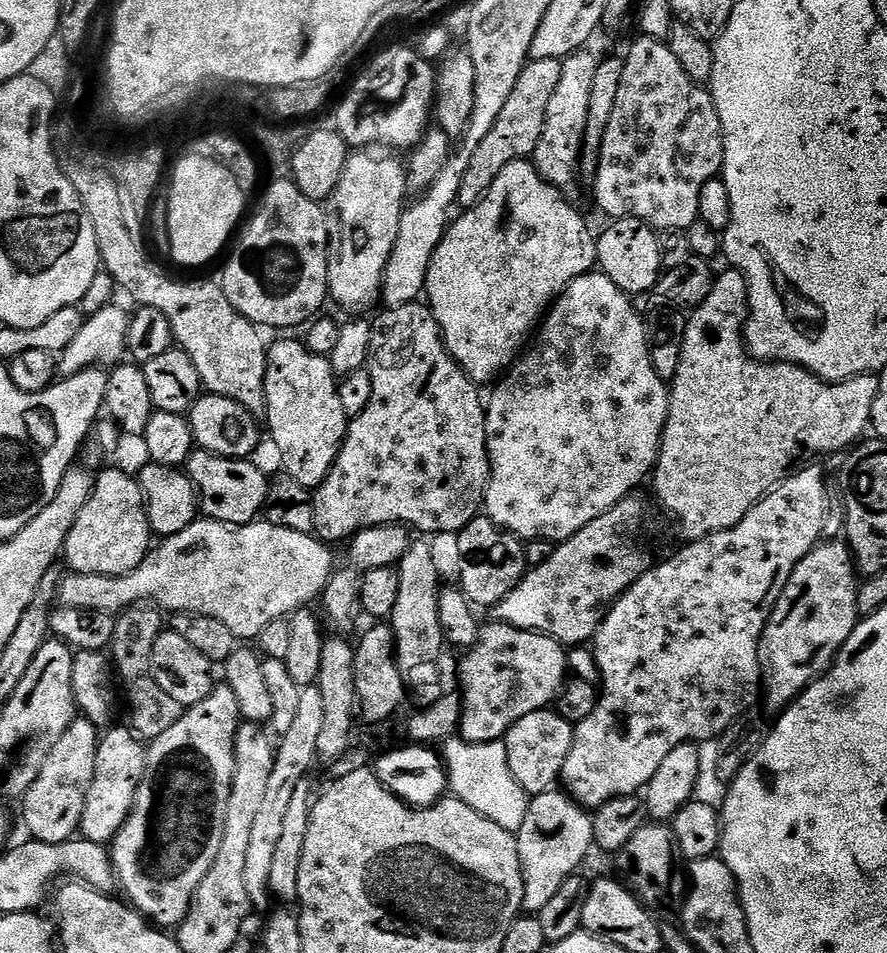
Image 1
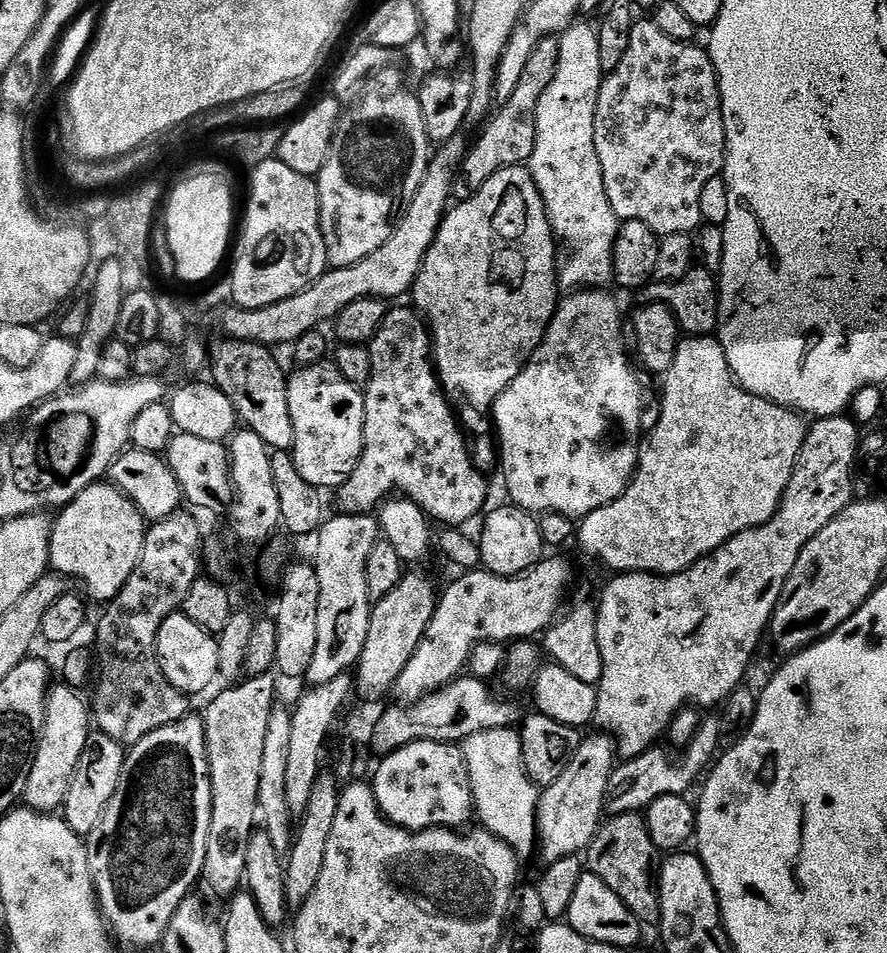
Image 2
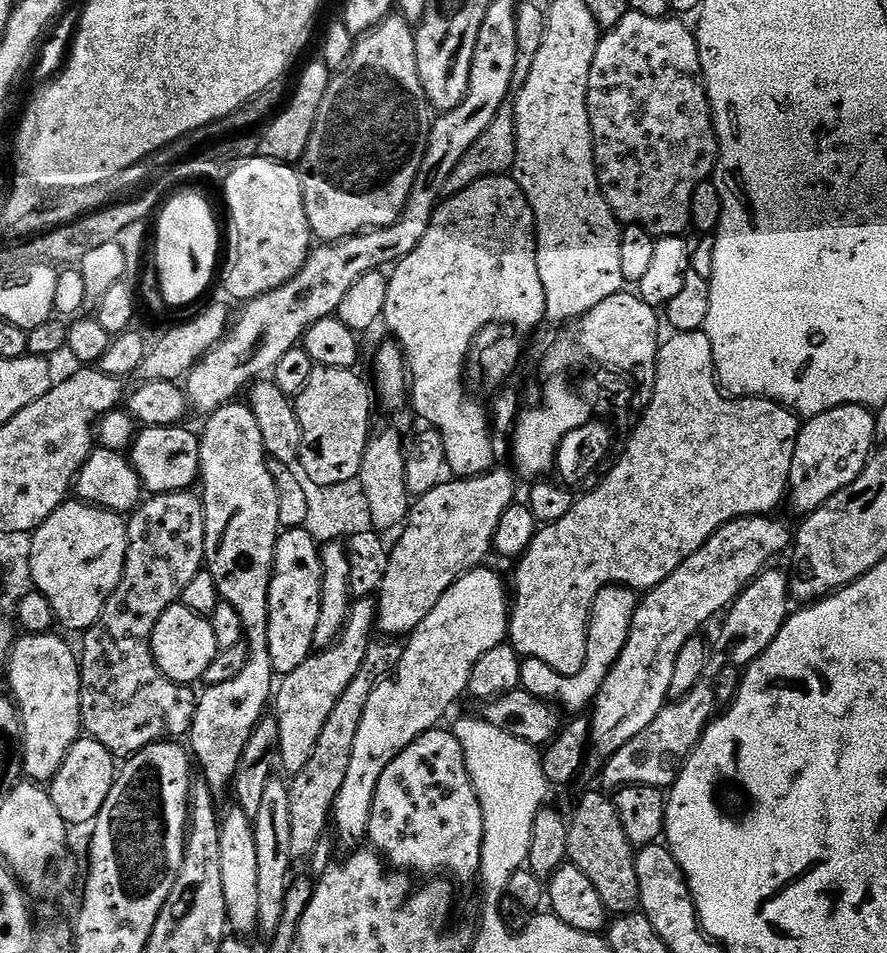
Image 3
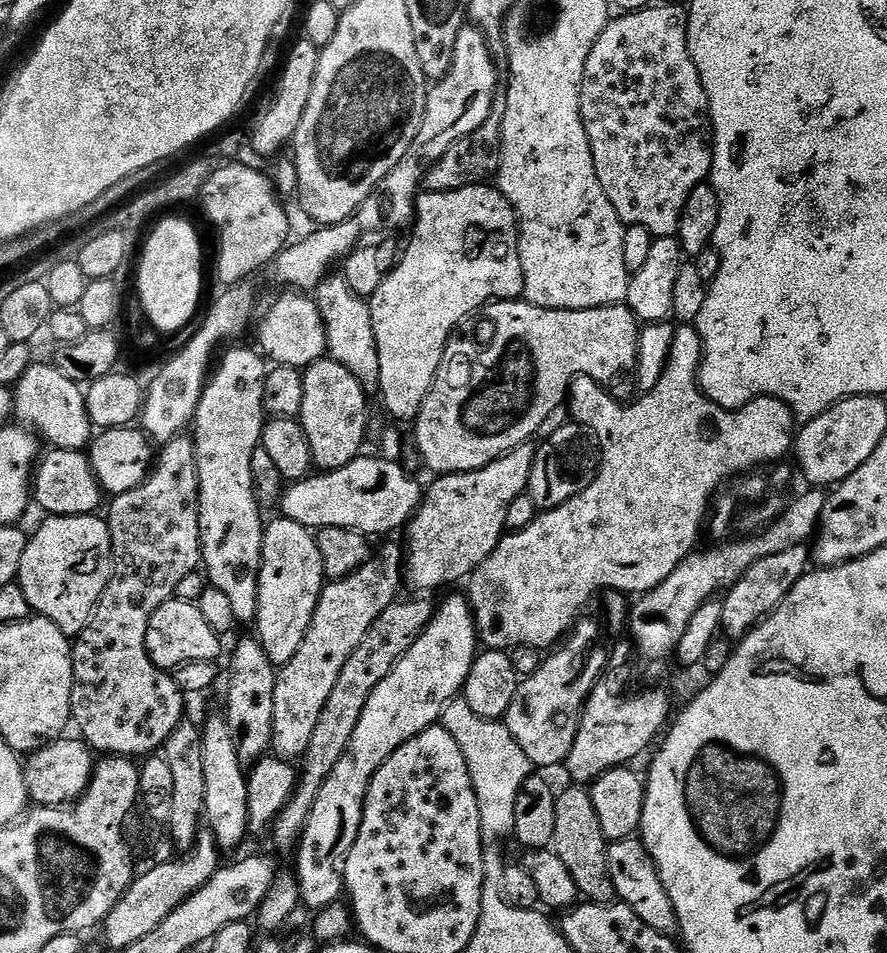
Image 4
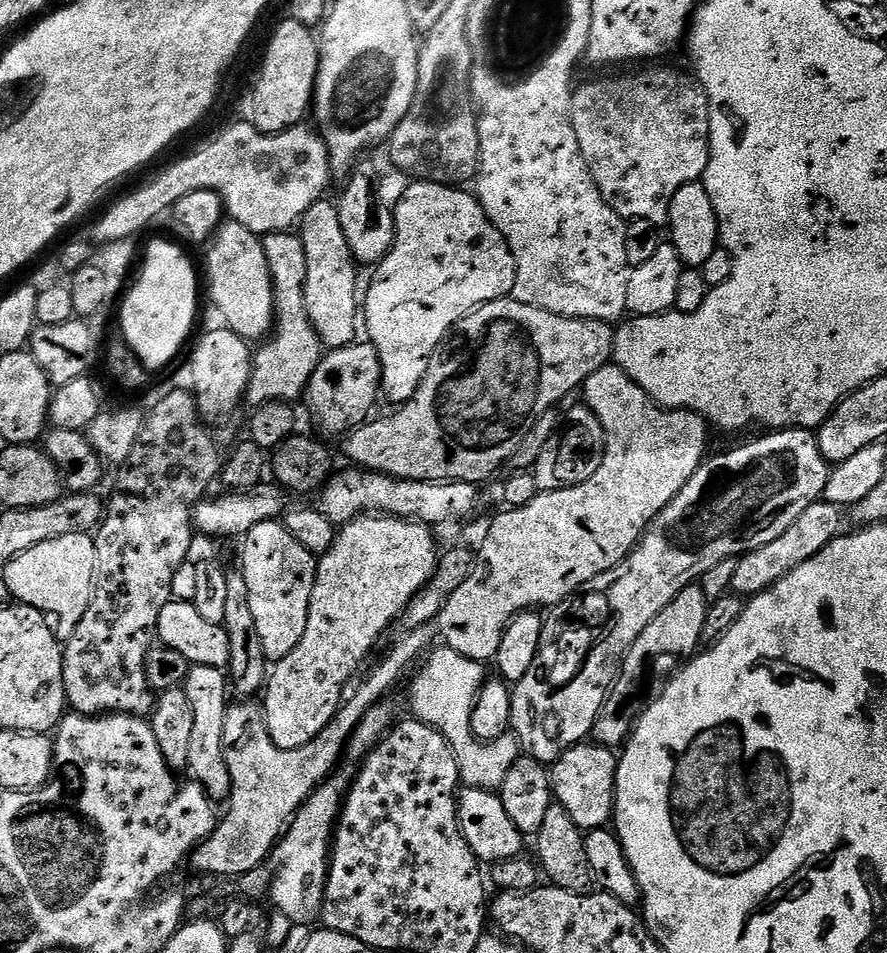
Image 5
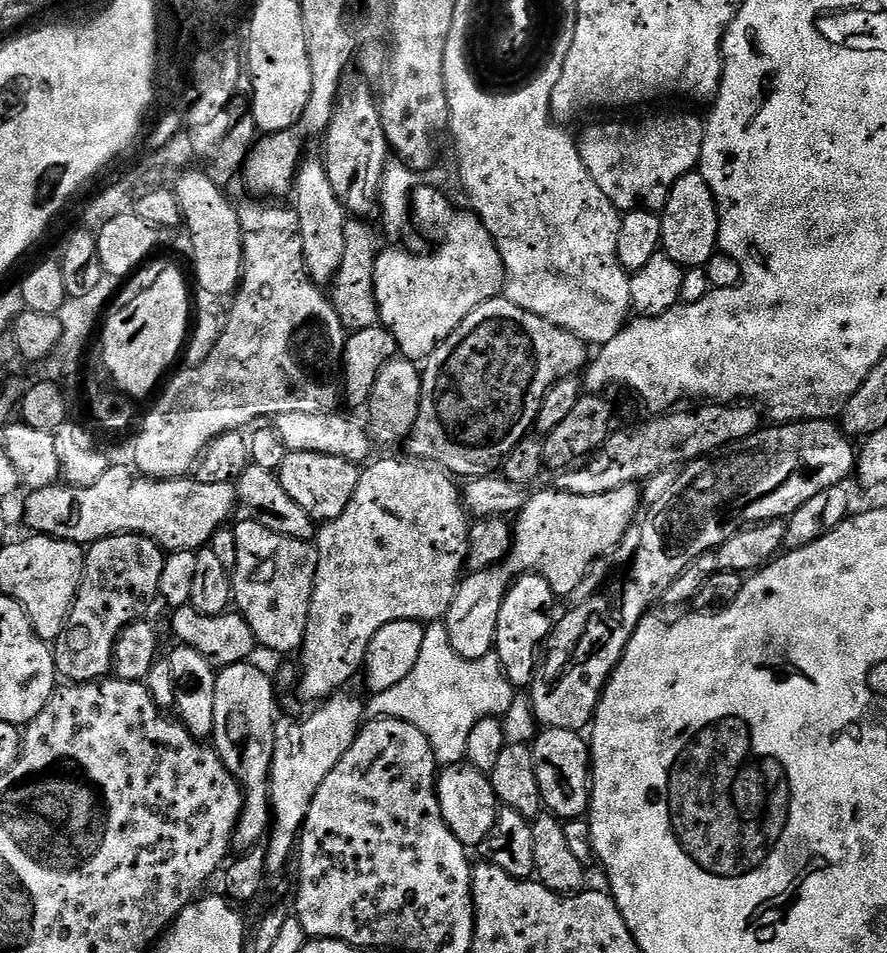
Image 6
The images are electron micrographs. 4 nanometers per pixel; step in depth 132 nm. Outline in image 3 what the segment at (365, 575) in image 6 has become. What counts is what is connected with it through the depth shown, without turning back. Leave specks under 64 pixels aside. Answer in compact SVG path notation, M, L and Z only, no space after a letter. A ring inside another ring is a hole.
M360 598L348 609L348 615L334 642L327 645L325 652L313 651L294 674L283 677L274 692L274 717L278 726L278 764L288 771L289 777L298 774L306 762L310 762L310 754L314 754L314 746L318 743L318 734L322 734L322 726L326 726L326 718L330 718L330 710L334 710L334 702L342 698L346 686L350 686L354 674L358 674L358 666L362 666L362 658L366 658L366 650L374 636L376 628L376 600Z

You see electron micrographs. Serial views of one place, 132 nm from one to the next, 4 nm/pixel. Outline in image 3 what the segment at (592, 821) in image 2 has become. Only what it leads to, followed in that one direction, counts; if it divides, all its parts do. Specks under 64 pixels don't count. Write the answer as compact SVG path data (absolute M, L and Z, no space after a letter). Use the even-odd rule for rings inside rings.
M779 515L743 516L724 524L711 536L674 574L670 574L658 586L647 589L642 599L637 603L636 613L632 619L630 630L624 636L624 648L616 664L606 674L606 682L596 695L596 701L590 709L590 747L586 753L586 764L590 769L603 769L604 763L614 755L630 738L642 734L654 718L669 703L670 681L674 675L674 662L678 662L678 654L682 654L682 646L690 637L701 631L703 624L708 624L712 619L719 617L740 595L740 591L751 582L753 578L765 571L766 565L775 558L779 552L787 553L794 540L793 525L779 520Z

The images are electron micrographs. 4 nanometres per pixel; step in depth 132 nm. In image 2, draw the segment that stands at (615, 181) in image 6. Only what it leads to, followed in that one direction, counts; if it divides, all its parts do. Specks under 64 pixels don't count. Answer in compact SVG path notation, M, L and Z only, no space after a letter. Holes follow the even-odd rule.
M651 19L633 23L632 33L630 34L630 44L626 46L626 54L622 54L622 62L618 62L616 69L607 73L604 81L600 84L600 93L598 94L598 106L594 114L594 138L596 139L596 153L598 154L598 162L602 166L602 182L606 186L606 198L610 202L610 206L614 206L614 214L622 222L625 220L637 220L646 226L650 226L650 230L655 232L657 237L669 236L670 234L692 234L701 227L704 215L700 209L702 202L702 186L706 186L706 182L710 182L710 178L721 175L724 171L724 119L722 118L722 106L720 105L720 84L716 81L716 67L712 65L712 60L703 47L695 48L697 45L692 42L683 40L672 40L666 34L662 34L662 30L658 30L658 26Z

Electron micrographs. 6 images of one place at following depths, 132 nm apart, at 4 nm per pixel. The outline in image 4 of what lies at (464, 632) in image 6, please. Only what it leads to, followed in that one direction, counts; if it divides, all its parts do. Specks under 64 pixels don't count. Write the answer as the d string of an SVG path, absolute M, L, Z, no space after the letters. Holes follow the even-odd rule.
M680 326L677 329L677 332L672 336L672 345L668 348L668 361L665 364L663 361L662 371L656 378L656 385L651 390L645 391L641 400L636 400L633 404L620 408L619 402L608 393L611 391L606 390L605 385L596 384L594 378L586 378L585 376L574 378L574 382L568 387L566 408L572 411L571 419L577 424L584 424L587 428L592 429L593 434L600 441L600 469L594 478L594 482L590 482L590 486L586 486L586 490L582 490L582 494L570 498L570 502L566 502L562 506L557 508L549 507L547 510L541 511L536 520L530 522L530 526L526 526L517 532L508 532L500 539L498 546L490 554L490 558L486 558L486 562L482 562L480 568L473 570L466 584L466 587L468 587L466 595L469 604L472 606L472 616L476 620L476 634L479 643L485 649L551 649L553 646L559 645L560 641L572 631L572 625L581 619L583 612L580 611L587 606L588 599L595 592L597 594L603 593L605 590L625 594L649 592L654 586L662 583L687 556L692 555L697 547L696 539L700 536L700 528L702 532L705 527L710 505L713 503L714 497L725 485L745 474L751 473L753 470L772 466L768 464L782 459L787 452L789 455L793 451L794 433L797 431L798 424L793 417L791 408L772 396L759 396L758 399L751 400L750 403L741 408L723 408L715 404L701 390L698 379L700 362L704 358L704 344L700 341L699 331L692 326Z

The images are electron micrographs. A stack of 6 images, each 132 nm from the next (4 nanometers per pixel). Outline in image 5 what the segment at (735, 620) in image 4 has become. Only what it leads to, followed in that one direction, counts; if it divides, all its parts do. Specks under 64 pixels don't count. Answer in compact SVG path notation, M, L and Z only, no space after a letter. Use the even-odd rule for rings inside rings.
M823 498L806 506L806 510L798 514L798 522L794 522L794 526L786 530L786 534L774 538L774 542L766 546L758 546L758 550L747 552L736 560L731 591L735 595L751 598L760 592L765 592L767 588L773 588L779 580L786 578L786 574L790 574L790 570L814 558L814 554L821 552L829 542L841 535L843 528L840 527L844 524L844 516L845 513L839 506L826 502Z

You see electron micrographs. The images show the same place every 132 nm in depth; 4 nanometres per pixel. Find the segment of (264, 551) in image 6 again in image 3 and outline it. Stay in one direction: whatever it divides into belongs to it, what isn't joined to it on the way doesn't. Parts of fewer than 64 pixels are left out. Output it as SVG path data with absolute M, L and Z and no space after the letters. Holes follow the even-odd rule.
M303 528L281 531L273 556L272 581L269 584L270 662L277 677L294 674L306 662L317 643L314 630L320 613L322 590L321 545Z

